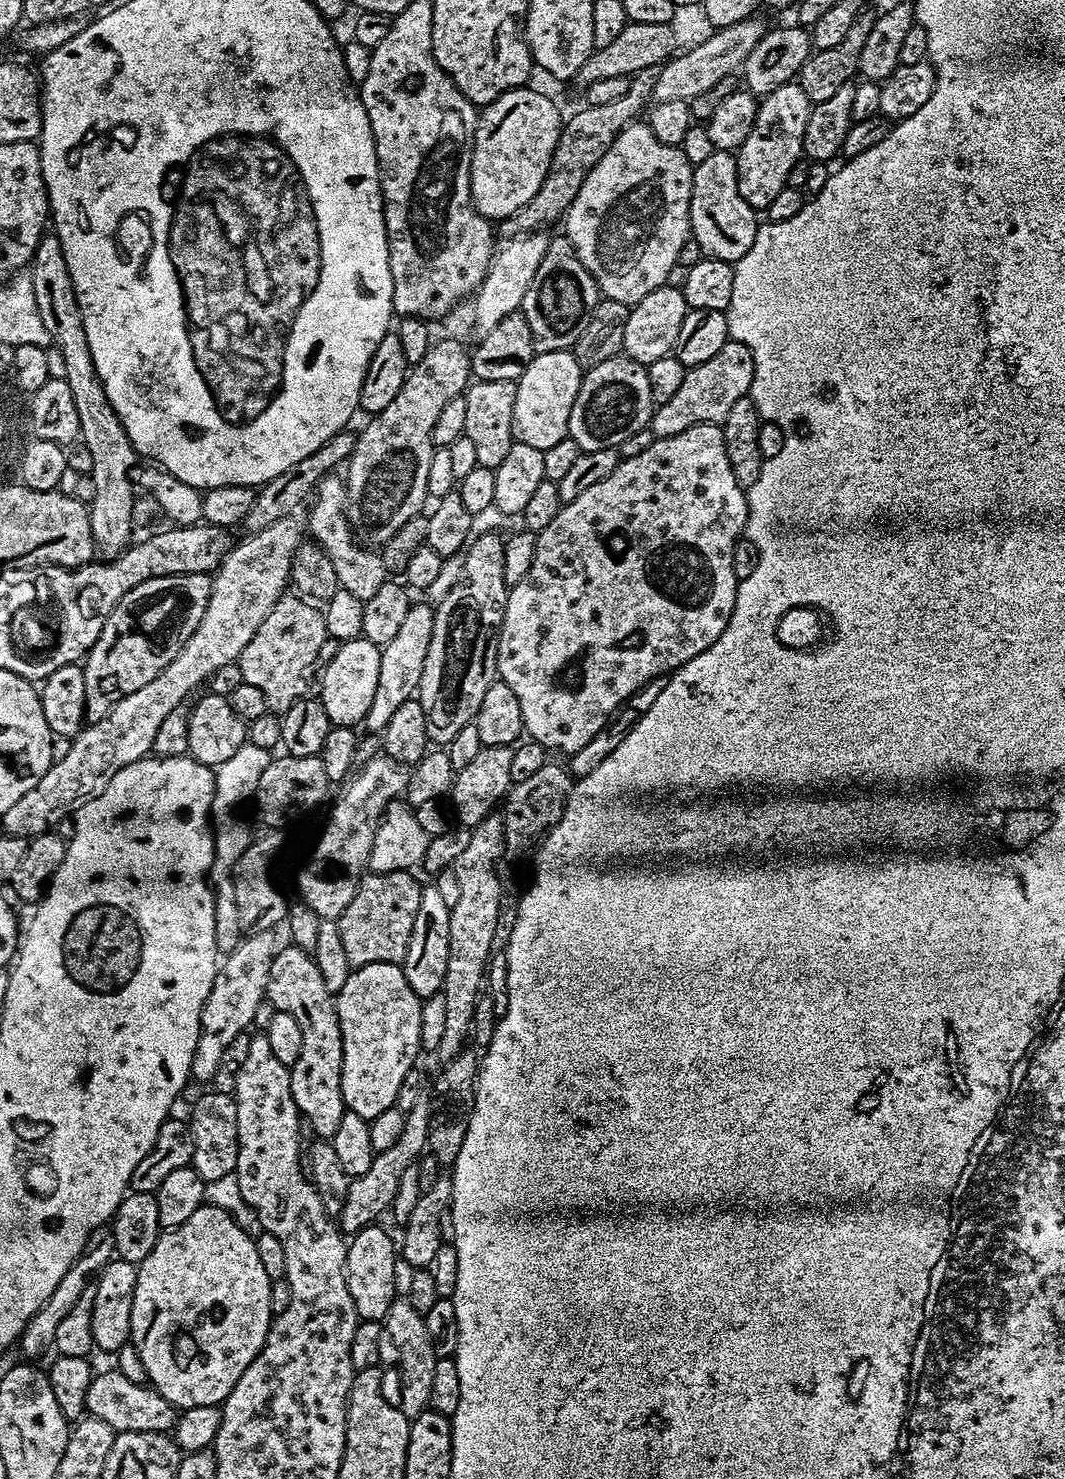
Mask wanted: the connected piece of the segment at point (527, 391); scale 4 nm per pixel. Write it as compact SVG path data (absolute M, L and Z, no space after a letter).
M571 351L541 352L536 355L516 381L512 423L515 443L534 446L545 452L550 446L569 439L570 410L574 406L574 398L578 398L581 379L581 366Z

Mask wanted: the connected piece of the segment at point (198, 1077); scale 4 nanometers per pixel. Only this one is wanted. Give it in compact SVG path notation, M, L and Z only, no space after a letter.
M258 930L247 935L217 967L214 986L211 987L200 1015L200 1036L194 1062L191 1063L191 1077L195 1081L210 1082L217 1073L222 1051L255 1021L257 1007L265 997L270 962L278 951L278 943L273 935L275 933L270 930Z

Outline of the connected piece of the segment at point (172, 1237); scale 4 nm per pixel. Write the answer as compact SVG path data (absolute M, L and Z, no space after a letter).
M206 1202L198 1210L194 1210L194 1214L190 1214L190 1218L186 1218L186 1222L182 1222L182 1226L161 1231L154 1250L150 1250L150 1254L146 1254L144 1261L137 1267L136 1273L138 1282L134 1286L134 1306L130 1314L132 1323L130 1342L138 1350L142 1362L146 1366L148 1384L155 1388L158 1394L162 1394L162 1398L166 1398L166 1402L170 1402L178 1410L210 1406L211 1404L223 1405L230 1390L234 1390L238 1378L242 1378L246 1366L250 1366L250 1362L254 1362L256 1355L264 1349L266 1334L274 1319L270 1310L272 1280L266 1274L266 1269L262 1267L262 1262L258 1258L255 1239L248 1236L246 1230L242 1230L242 1226L238 1226L238 1222L234 1222L234 1218L230 1218L230 1214L226 1214L226 1210L218 1210L213 1204Z

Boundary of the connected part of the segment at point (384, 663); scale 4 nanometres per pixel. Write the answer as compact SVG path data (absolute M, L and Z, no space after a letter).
M414 602L407 612L403 625L391 642L380 650L380 670L378 672L378 690L374 692L374 702L370 702L370 710L366 714L363 727L369 733L383 733L386 722L390 722L394 710L402 706L402 702L413 699L417 695L422 666L426 666L426 650L430 650L430 638L434 634L433 605L428 602Z

